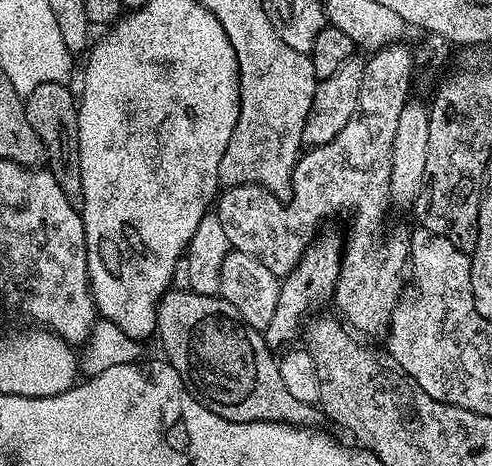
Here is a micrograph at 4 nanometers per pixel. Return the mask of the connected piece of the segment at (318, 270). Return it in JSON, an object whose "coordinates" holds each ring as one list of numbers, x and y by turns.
{"coordinates":[[325,236,318,241,322,251,315,248,308,249,305,255,305,264,296,264,293,271,281,280,279,290,279,306,275,306,275,315,271,318,271,326,264,329,263,335,269,347,281,350,286,347,285,340,293,340,302,335,305,315,320,302,328,303,333,299,333,289,337,287,337,278,341,273,342,239,338,236]]}

